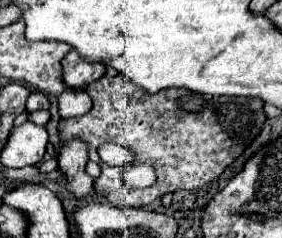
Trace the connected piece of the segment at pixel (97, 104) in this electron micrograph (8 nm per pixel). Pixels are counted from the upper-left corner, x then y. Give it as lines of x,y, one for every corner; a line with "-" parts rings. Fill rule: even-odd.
102,76
100,80
86,86
88,96
92,98
92,108
82,116
62,118
58,124
58,136
62,144
70,142
72,138
80,138
88,144
88,158
96,164
100,164
102,174
96,178
96,188
104,192
106,200
120,206
120,208
142,208
154,200
158,200
166,192
178,192
178,190
196,190
204,184
216,180
236,158
242,156
242,152
252,144
252,140
260,134
262,124
266,120
264,104
260,100
248,100
240,96
204,96
198,92
188,92
186,88
166,88
158,94
148,94
140,86
132,84
124,76
-
114,142
124,148
128,148
134,156
132,164
152,164
158,176
158,182
144,190
124,190
122,186
122,172
124,168
112,168
104,164
96,152
98,146

